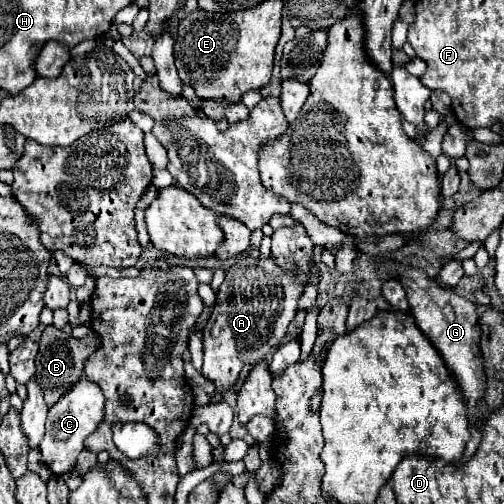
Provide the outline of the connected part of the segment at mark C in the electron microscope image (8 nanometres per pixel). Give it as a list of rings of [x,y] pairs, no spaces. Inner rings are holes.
[[[80,378],[78,386],[74,386],[62,400],[48,410],[46,420],[46,434],[40,444],[42,460],[54,474],[70,472],[76,466],[78,454],[84,450],[84,440],[100,426],[104,420],[104,394],[94,386],[92,382],[86,382],[86,378]]]

